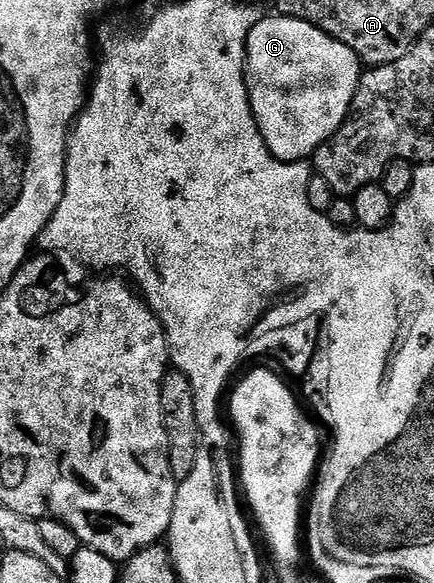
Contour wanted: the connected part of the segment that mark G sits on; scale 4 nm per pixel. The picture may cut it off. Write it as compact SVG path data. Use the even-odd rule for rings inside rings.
M261 16L248 36L248 102L268 150L280 161L303 161L311 158L318 146L325 145L348 117L360 85L362 62L346 43L338 43L326 31L297 17L271 16Z

